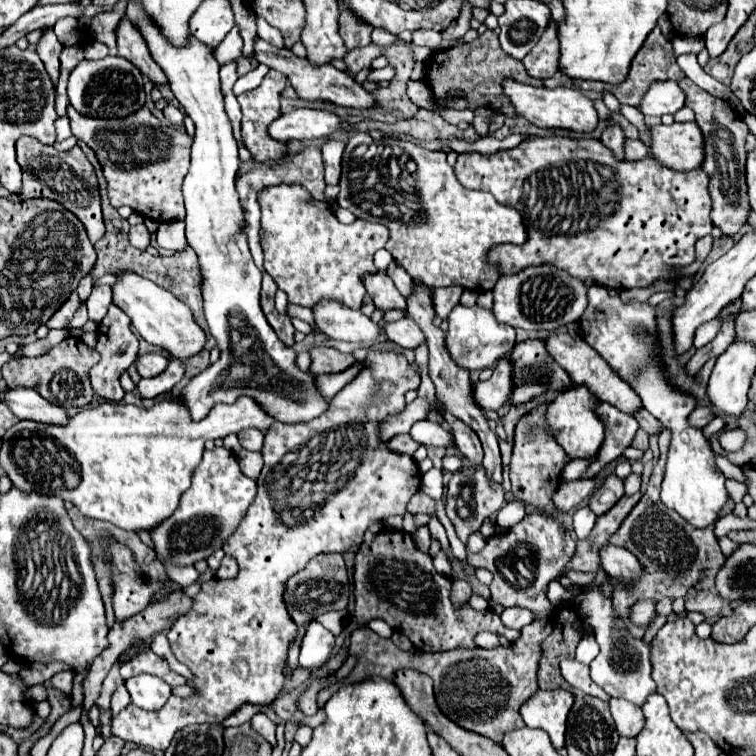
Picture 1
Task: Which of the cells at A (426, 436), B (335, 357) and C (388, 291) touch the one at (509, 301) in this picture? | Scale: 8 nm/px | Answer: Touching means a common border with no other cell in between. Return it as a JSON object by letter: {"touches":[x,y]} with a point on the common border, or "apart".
{"A":"apart","B":"apart","C":"apart"}

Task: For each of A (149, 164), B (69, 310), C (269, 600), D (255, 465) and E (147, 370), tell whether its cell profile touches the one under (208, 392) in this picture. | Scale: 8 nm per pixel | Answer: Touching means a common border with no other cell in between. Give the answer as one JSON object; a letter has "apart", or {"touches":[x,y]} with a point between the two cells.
{"A":{"touches":[184,179]},"B":"apart","C":{"touches":[304,421]},"D":"apart","E":"apart"}

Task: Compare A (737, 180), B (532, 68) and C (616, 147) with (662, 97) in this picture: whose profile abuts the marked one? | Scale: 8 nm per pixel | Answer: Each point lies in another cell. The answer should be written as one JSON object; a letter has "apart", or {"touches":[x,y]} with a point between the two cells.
{"A":{"touches":[683,91]},"B":"apart","C":"apart"}

